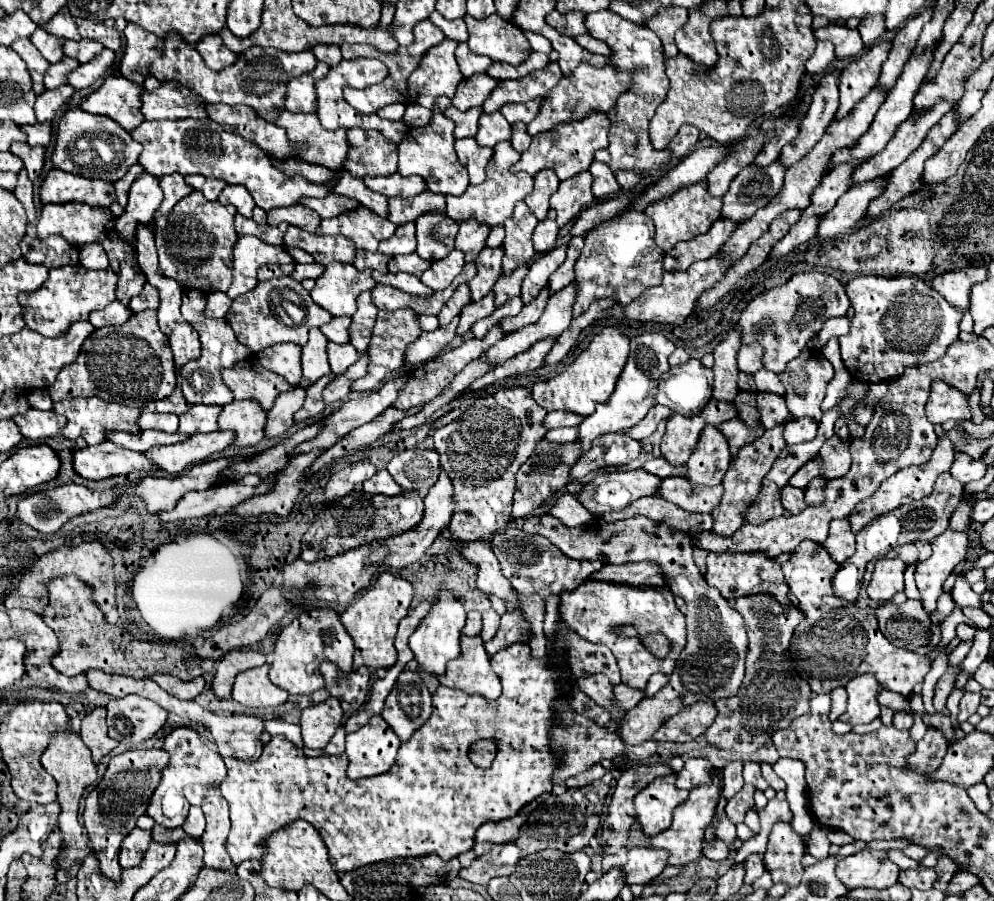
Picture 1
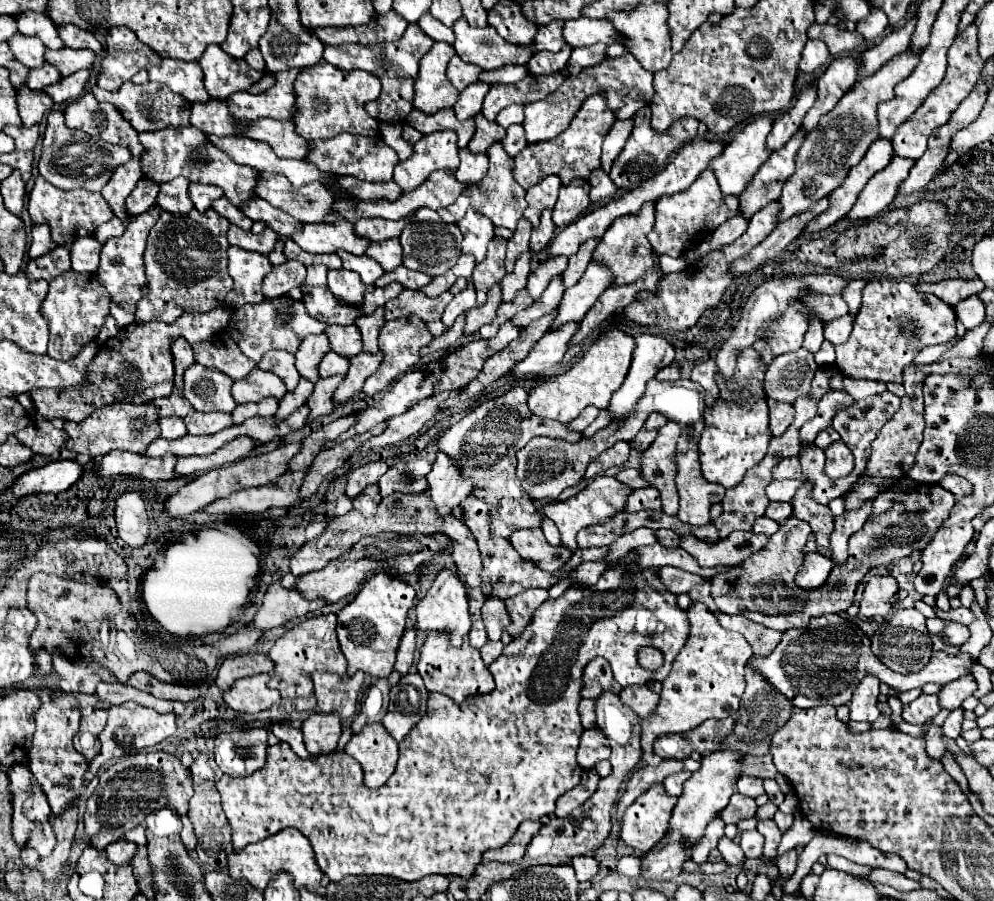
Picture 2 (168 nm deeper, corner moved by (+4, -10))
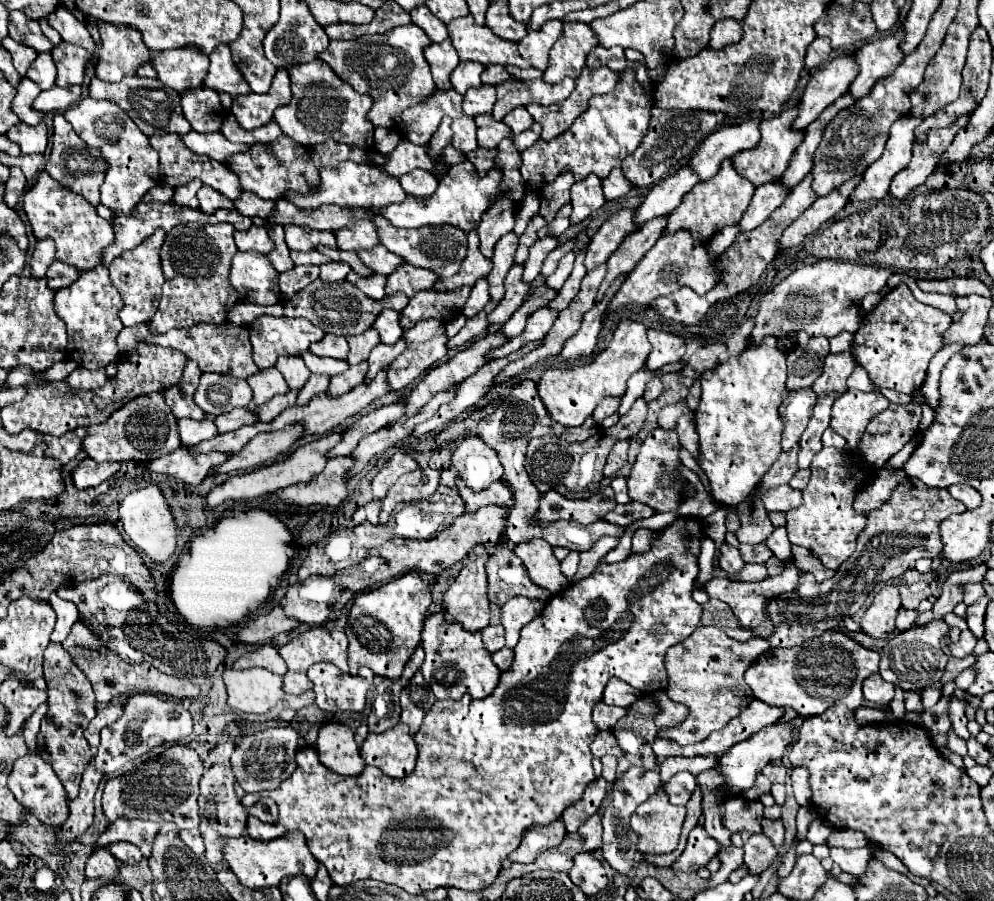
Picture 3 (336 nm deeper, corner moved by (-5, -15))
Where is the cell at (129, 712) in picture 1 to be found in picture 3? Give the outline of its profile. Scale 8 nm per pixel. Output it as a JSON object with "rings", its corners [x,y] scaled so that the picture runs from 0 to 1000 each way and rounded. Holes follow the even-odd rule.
{"rings":[[[135,770],[125,784],[125,792],[111,806],[103,810],[103,821],[95,839],[95,848],[105,859],[113,859],[123,852],[127,846],[141,841],[157,828],[171,828],[183,824],[193,815],[193,792],[173,777],[163,777],[157,770]]]}

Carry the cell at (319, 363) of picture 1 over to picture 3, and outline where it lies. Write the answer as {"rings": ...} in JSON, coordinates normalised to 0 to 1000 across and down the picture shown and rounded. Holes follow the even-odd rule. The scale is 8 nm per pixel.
{"rings":[[[328,371],[322,380],[316,380],[312,384],[312,391],[320,393],[320,395],[332,395],[332,397],[348,400],[350,397],[350,380],[344,373],[332,373],[332,371]]]}

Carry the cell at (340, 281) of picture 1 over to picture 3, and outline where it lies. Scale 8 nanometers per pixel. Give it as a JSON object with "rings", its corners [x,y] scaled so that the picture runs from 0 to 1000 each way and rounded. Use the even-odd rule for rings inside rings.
{"rings":[[[352,302],[348,306],[350,313],[354,313],[356,317],[360,317],[368,329],[382,333],[386,331],[386,317],[388,317],[388,306],[384,304],[374,304],[374,306],[362,306],[358,302]]]}

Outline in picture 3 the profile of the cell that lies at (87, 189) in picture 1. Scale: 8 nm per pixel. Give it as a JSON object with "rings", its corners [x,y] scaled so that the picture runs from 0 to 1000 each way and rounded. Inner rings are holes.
{"rings":[[[44,189],[38,191],[34,206],[24,213],[22,231],[32,251],[32,260],[38,266],[52,264],[56,269],[56,289],[78,297],[78,302],[89,302],[97,297],[103,291],[105,275],[115,269],[111,246],[101,242],[91,224],[58,204]]]}

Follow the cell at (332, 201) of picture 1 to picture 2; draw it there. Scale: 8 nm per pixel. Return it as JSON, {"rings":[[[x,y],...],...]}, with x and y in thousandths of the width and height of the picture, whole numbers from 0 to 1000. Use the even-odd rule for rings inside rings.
{"rings":[[[263,192],[263,201],[263,214],[259,216],[303,248],[327,248],[335,236],[335,216],[323,203],[311,203],[299,210],[285,194],[267,192]]]}

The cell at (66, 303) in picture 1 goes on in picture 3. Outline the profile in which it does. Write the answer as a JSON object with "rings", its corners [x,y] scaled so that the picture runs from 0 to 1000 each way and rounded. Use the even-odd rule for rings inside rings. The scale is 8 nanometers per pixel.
{"rings":[[[107,295],[82,302],[80,309],[70,315],[70,320],[62,320],[56,324],[54,344],[68,362],[68,393],[78,406],[99,411],[107,408],[119,395],[117,373],[125,364],[119,353],[123,340],[125,335],[121,331],[121,324],[113,317]]]}

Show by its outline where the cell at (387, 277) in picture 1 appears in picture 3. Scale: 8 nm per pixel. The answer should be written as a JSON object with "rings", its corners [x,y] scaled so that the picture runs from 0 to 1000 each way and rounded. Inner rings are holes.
{"rings":[[[316,311],[316,315],[304,320],[298,329],[294,331],[284,331],[286,337],[286,351],[304,351],[308,355],[312,355],[316,362],[324,364],[328,371],[336,371],[336,373],[354,373],[354,371],[362,371],[366,366],[370,366],[378,351],[380,344],[384,342],[394,342],[404,346],[410,337],[408,326],[400,324],[394,329],[386,329],[382,335],[374,333],[370,329],[366,329],[366,324],[362,324],[356,315],[352,315],[350,311],[344,313],[326,313],[326,311]]]}

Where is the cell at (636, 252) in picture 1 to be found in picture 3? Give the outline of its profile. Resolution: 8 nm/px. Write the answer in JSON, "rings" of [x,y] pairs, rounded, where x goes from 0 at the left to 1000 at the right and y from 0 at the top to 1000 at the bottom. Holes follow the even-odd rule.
{"rings":[[[692,184],[680,189],[676,195],[668,198],[666,202],[662,202],[650,218],[650,222],[646,224],[646,229],[640,235],[640,246],[648,249],[656,242],[662,240],[672,240],[688,220],[688,215],[692,215],[698,204],[702,204],[704,198],[700,195],[700,191]]]}

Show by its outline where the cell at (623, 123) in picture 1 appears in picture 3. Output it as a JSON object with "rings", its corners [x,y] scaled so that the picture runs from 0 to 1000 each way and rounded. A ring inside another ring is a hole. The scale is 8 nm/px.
{"rings":[[[567,24],[565,40],[557,49],[553,58],[553,71],[547,78],[545,89],[551,93],[561,93],[569,84],[581,87],[581,80],[586,78],[592,58],[600,51],[598,38],[594,36],[594,29],[588,24]]]}

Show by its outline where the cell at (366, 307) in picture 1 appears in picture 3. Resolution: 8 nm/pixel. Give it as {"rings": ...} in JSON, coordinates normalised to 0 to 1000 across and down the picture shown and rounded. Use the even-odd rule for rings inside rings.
{"rings":[[[384,344],[376,357],[376,364],[382,368],[382,377],[386,382],[398,382],[398,377],[404,373],[402,362],[402,346],[398,344]]]}

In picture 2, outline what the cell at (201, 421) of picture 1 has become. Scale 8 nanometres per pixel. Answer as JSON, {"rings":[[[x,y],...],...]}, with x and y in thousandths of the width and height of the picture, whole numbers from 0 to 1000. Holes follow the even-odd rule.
{"rings":[[[190,458],[186,465],[188,481],[190,483],[216,483],[224,476],[228,476],[234,467],[230,458]]]}

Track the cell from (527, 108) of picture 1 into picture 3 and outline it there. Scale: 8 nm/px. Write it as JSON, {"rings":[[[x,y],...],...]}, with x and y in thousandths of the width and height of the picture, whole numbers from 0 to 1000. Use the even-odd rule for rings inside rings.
{"rings":[[[521,118],[521,120],[517,120],[515,124],[511,124],[511,127],[507,129],[507,138],[511,138],[517,149],[527,147],[529,142],[533,142],[535,135],[537,135],[537,133],[535,133],[535,129],[531,127],[531,122],[529,122],[527,118]]]}

